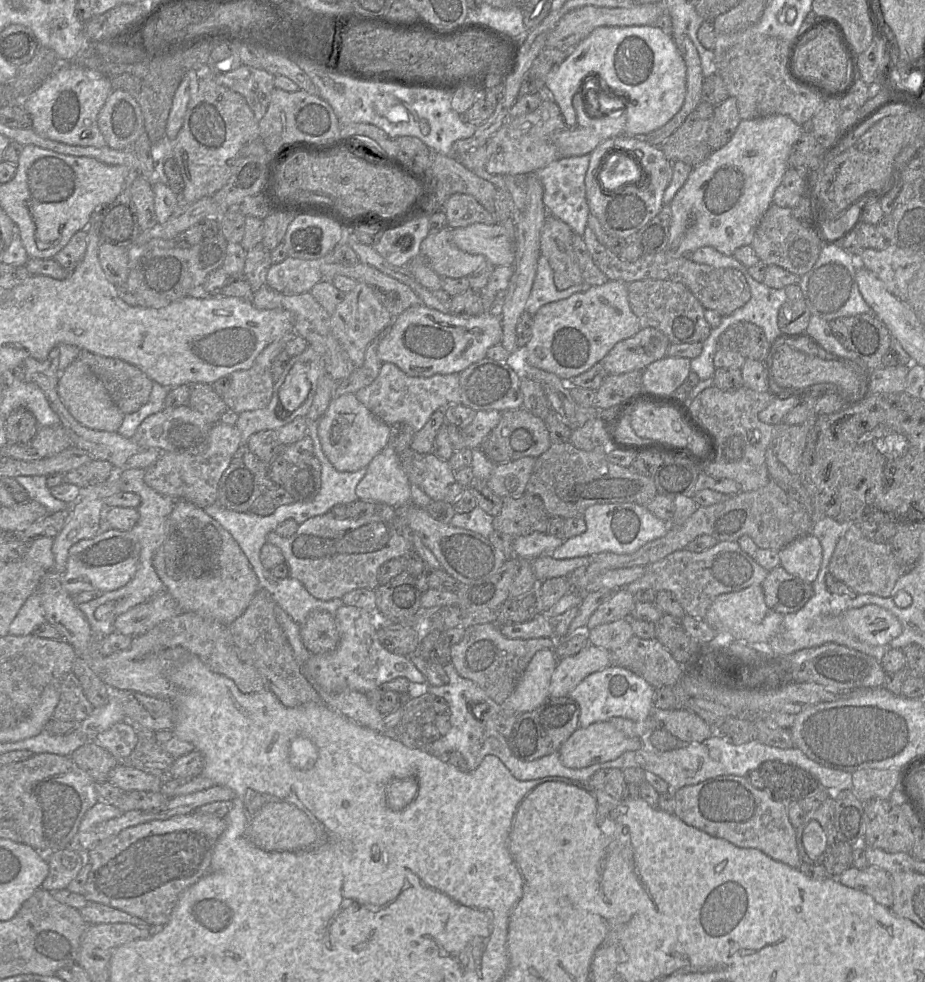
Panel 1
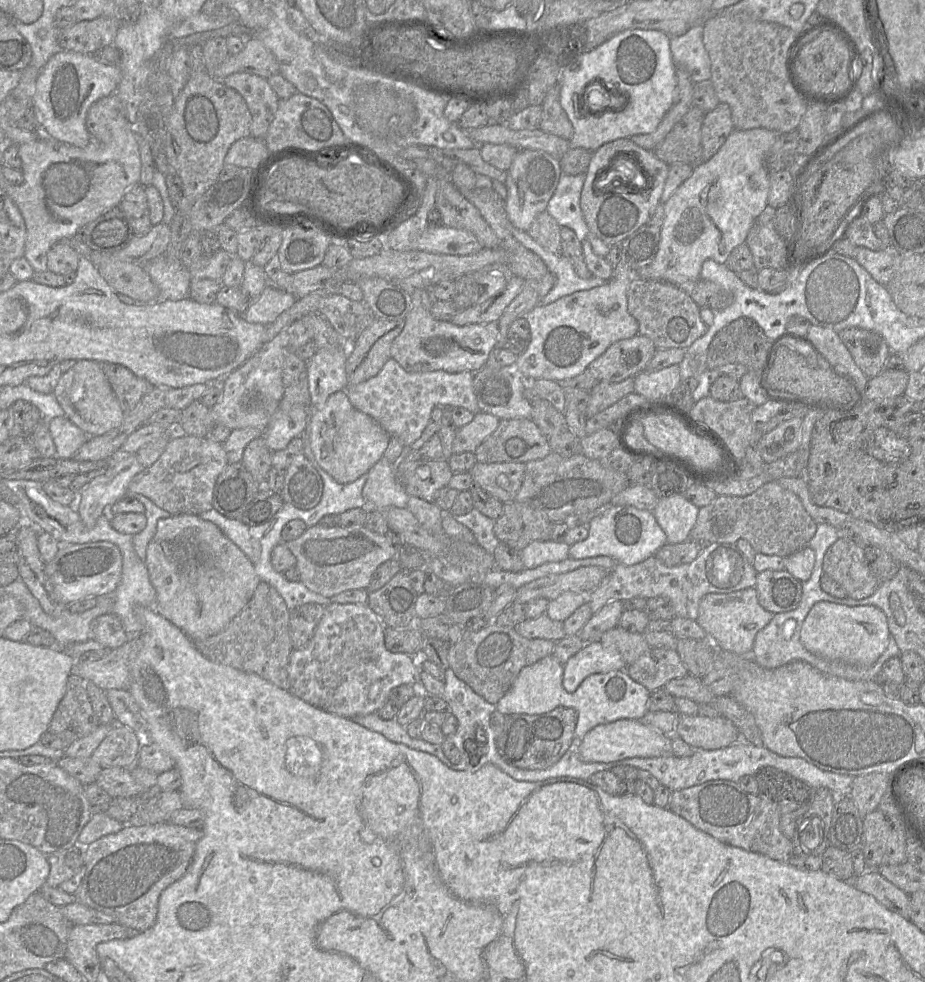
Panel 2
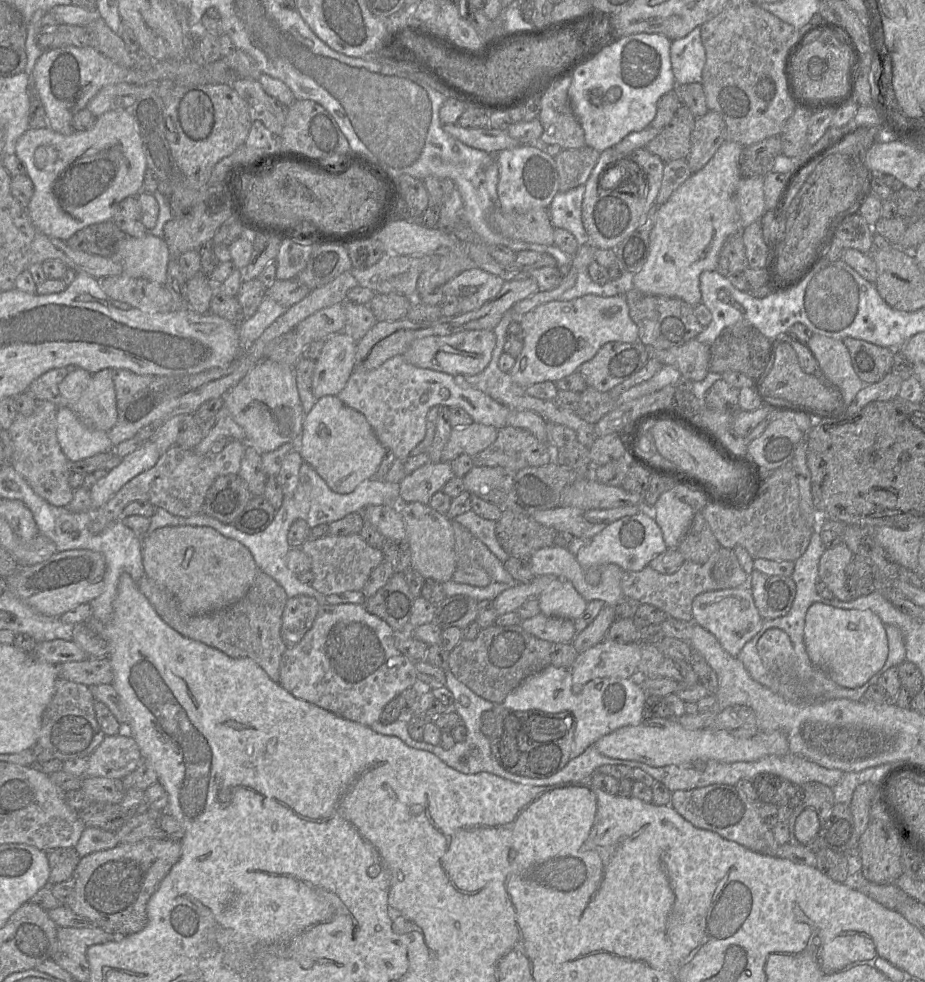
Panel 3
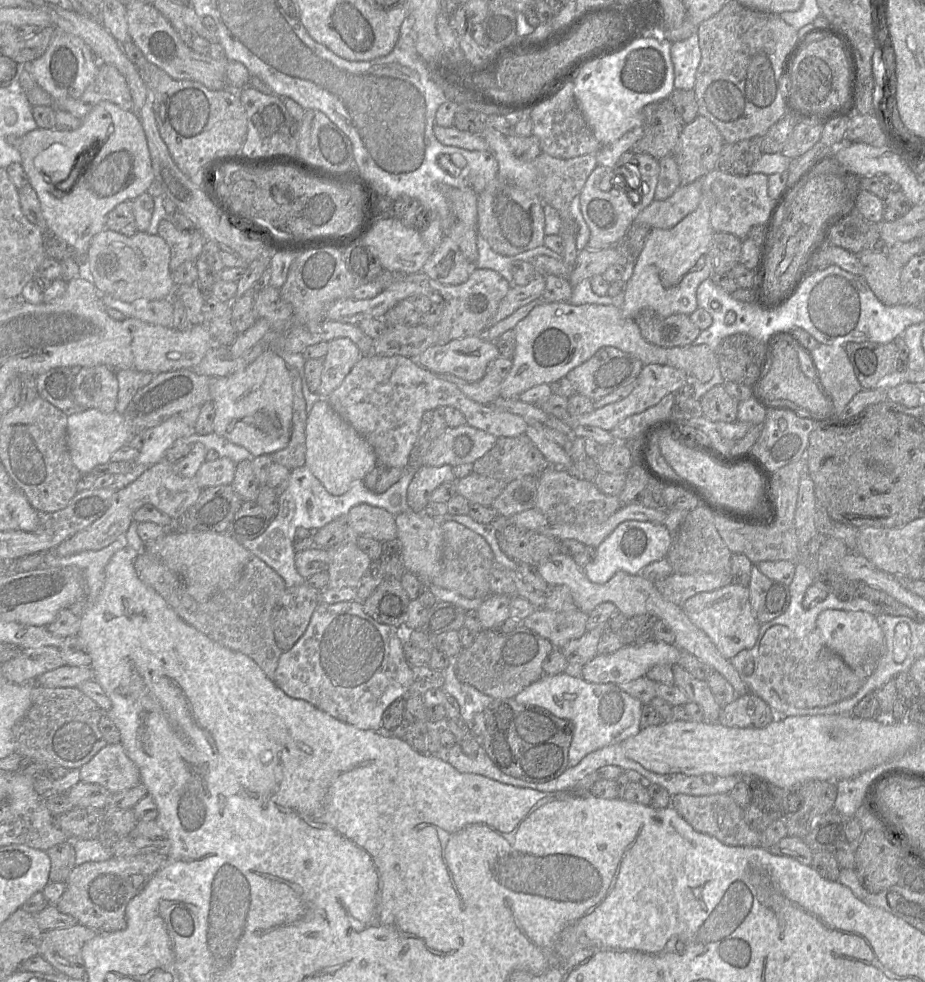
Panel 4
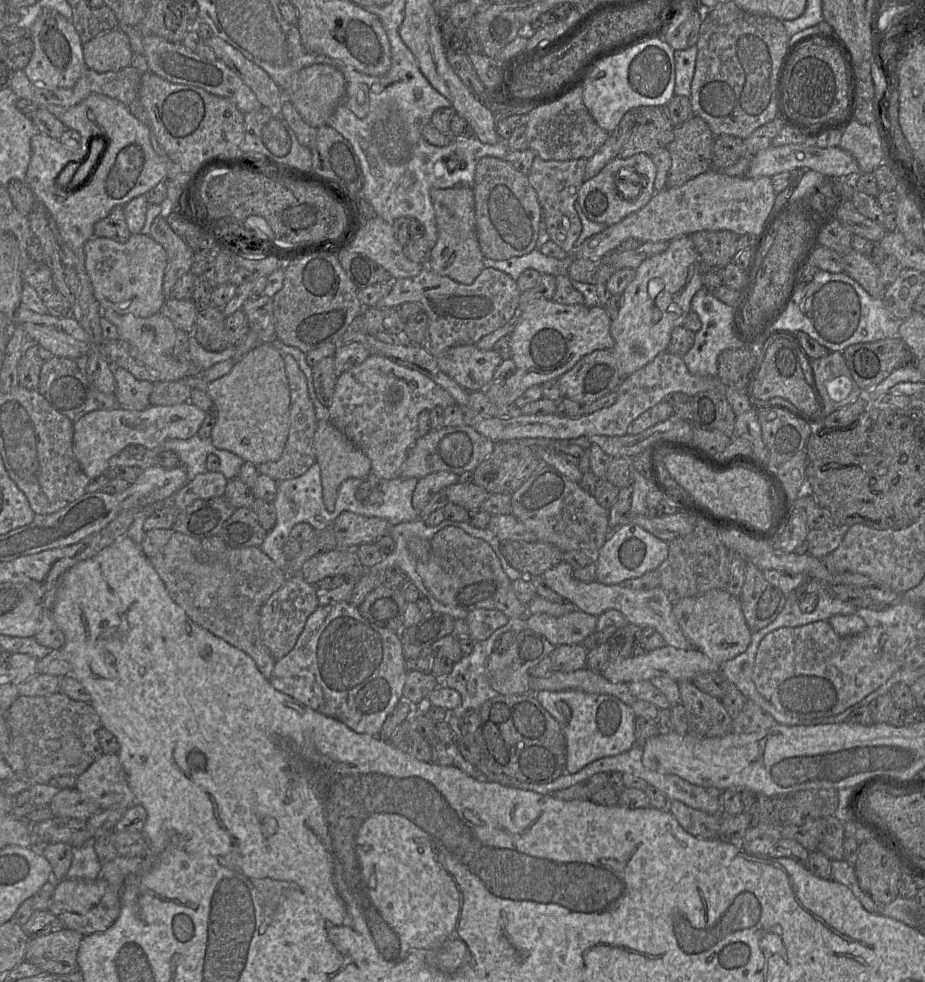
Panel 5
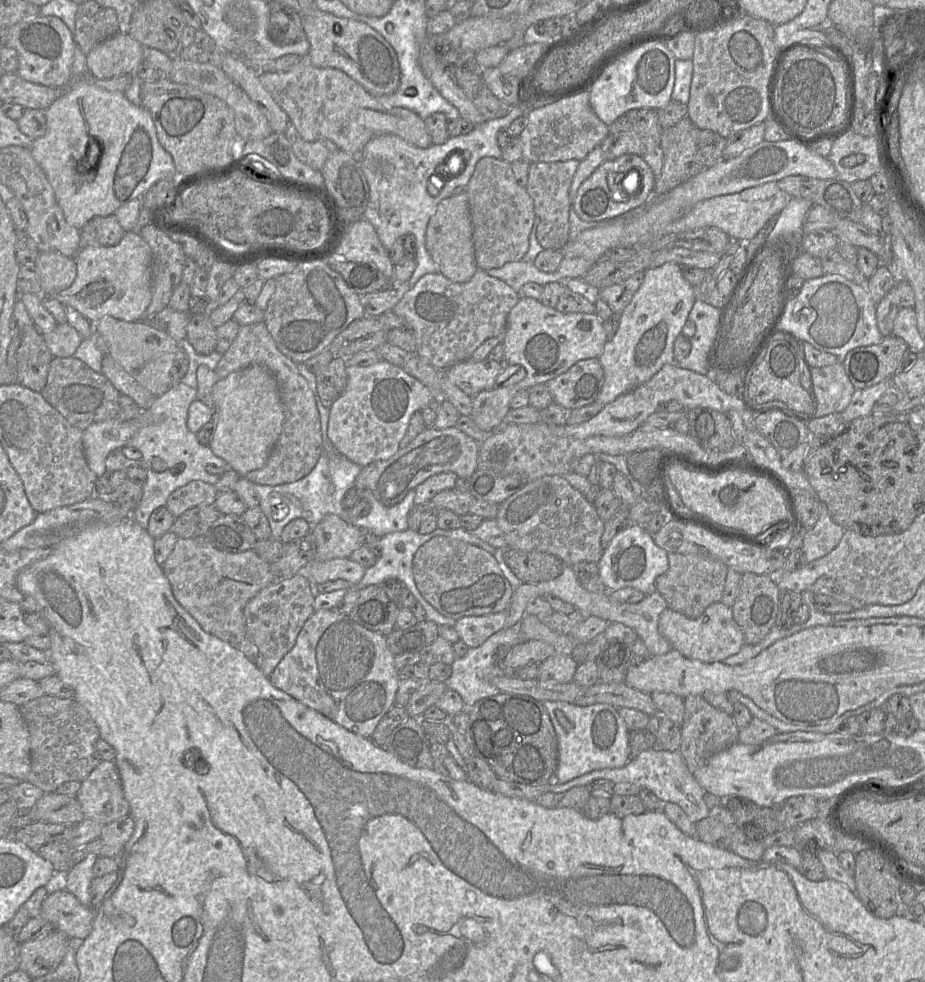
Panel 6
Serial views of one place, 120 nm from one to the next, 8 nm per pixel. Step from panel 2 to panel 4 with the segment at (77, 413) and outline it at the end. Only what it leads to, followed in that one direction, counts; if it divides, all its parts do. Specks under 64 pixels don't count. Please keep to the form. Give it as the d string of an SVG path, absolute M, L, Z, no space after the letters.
M105 365L81 368L74 376L72 393L85 408L103 413L116 411L118 381L114 370Z

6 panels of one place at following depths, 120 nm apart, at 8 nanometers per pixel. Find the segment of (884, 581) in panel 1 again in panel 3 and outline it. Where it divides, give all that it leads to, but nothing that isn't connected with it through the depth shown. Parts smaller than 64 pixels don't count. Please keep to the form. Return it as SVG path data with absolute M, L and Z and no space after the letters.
M838 543L830 548L826 548L822 554L818 576L828 589L840 601L852 601L853 596L847 590L847 579L845 569L853 557L852 551L844 543Z

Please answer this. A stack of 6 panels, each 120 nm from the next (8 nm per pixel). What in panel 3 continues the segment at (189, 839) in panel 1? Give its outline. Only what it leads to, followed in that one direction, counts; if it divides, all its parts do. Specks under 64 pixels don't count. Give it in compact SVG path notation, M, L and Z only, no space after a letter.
M149 839L86 855L73 873L75 886L63 904L116 937L137 933L147 924L149 899L178 862L181 852L181 840Z

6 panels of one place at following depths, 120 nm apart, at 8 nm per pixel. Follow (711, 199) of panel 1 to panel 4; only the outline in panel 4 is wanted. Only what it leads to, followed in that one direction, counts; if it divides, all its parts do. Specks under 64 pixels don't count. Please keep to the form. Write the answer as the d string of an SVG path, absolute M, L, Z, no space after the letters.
M706 201L670 229L651 228L644 248L630 265L621 315L634 317L643 309L651 309L661 317L690 315L698 308L696 291L701 282L712 275L710 247L714 230Z

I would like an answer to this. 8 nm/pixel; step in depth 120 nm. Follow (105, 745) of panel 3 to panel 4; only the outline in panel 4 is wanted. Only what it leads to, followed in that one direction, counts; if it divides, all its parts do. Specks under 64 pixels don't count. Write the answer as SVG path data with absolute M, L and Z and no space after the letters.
M107 744L80 769L80 781L99 784L112 794L141 783L140 772L122 744Z

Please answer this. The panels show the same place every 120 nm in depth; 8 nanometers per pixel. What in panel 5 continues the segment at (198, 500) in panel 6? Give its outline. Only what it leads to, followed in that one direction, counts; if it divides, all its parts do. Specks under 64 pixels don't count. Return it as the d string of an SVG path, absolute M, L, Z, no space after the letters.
M219 471L198 474L173 495L173 506L181 511L195 500L223 496L227 482Z

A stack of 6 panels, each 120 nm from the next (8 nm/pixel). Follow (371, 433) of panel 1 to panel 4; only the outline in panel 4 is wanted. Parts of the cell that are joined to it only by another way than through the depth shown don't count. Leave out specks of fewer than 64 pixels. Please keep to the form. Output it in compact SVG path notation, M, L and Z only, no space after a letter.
M320 398L307 418L305 465L325 489L334 496L341 496L355 483L363 482L377 463L373 447L333 410L326 398Z

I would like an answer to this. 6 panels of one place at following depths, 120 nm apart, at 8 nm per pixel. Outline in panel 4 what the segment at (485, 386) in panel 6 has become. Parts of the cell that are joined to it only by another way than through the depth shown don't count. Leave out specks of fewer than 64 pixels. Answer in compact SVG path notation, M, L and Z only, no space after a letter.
M468 336L428 347L417 357L417 363L435 374L450 373L475 382L483 378L498 357L495 342L483 336Z

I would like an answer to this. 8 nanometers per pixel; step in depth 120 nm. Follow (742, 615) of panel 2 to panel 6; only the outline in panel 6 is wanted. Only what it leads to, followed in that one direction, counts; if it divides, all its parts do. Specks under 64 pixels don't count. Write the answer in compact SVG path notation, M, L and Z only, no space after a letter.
M722 602L711 604L696 619L666 608L660 614L658 630L673 649L689 659L705 663L723 662L726 658L737 654L744 645L744 636L733 618L732 607Z

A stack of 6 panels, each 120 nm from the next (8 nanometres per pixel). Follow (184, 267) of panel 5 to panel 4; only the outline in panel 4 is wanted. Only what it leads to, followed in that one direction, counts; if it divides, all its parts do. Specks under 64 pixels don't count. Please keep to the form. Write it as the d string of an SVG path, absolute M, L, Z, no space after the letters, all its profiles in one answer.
M167 219L160 221L158 235L170 248L169 267L171 272L174 272L185 261L196 261L206 241L199 230L180 231Z

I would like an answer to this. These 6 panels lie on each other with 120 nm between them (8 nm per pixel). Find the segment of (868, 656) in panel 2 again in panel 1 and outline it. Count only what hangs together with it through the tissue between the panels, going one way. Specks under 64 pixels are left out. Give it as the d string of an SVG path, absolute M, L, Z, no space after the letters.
M874 604L853 608L841 614L844 631L871 646L888 645L902 633L902 625L887 609Z

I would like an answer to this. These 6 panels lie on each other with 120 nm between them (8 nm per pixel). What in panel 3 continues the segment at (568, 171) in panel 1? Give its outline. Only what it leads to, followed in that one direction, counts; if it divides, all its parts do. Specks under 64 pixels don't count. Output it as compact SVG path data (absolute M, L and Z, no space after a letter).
M579 185L566 192L558 192L548 207L550 221L554 228L569 231L579 246L589 243L589 236L582 223L582 201L585 185Z

